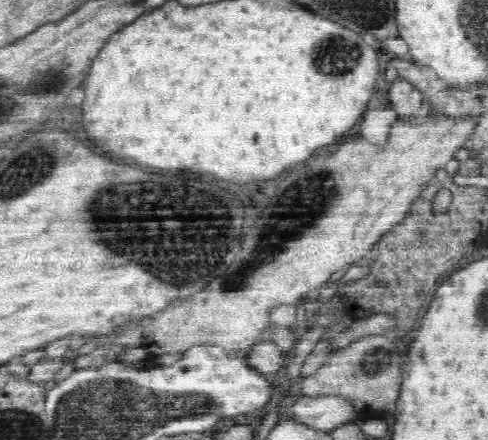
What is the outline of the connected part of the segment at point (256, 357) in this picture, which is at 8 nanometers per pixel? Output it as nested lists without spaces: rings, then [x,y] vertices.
[[[272,339],[267,341],[258,340],[251,347],[251,353],[246,356],[252,367],[264,373],[275,373],[287,364],[291,357],[291,350],[283,349]]]

